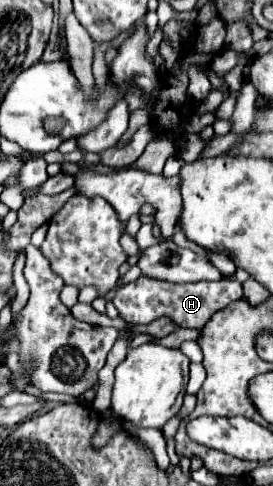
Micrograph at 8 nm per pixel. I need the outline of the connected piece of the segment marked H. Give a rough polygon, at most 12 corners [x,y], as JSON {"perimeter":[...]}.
{"perimeter":[[140,274],[112,302],[126,322],[204,328],[242,298],[236,280],[172,284]]}

